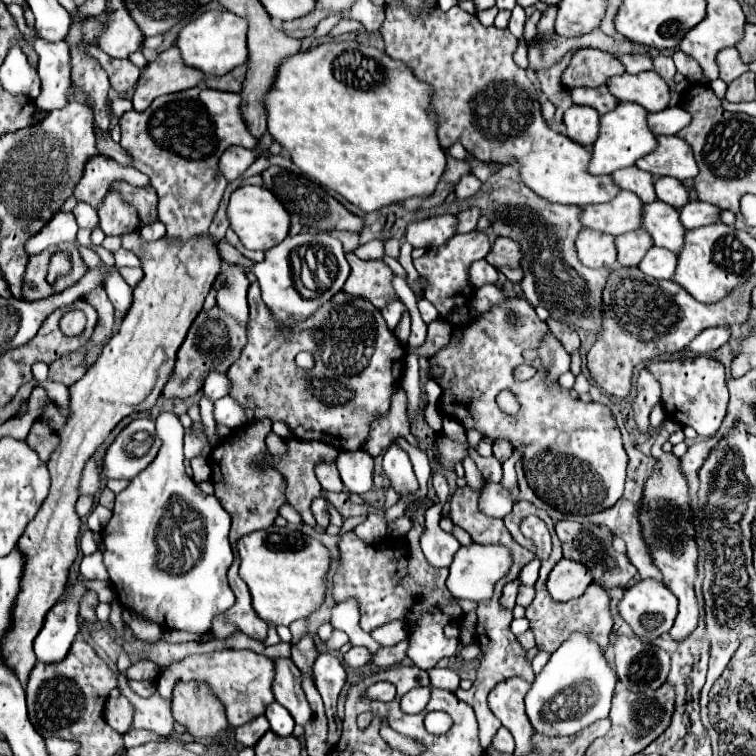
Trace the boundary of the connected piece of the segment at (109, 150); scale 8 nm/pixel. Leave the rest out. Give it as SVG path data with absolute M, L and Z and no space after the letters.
M98 129L94 131L96 133L96 149L106 155L106 157L112 157L114 161L118 161L120 165L130 165L130 155L118 145L112 141L110 133L98 133Z

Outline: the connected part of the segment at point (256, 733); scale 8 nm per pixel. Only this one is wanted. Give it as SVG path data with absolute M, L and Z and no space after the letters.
M262 715L262 717L256 717L254 721L242 725L236 729L236 741L242 743L244 747L254 747L254 743L270 729L268 725L268 719Z

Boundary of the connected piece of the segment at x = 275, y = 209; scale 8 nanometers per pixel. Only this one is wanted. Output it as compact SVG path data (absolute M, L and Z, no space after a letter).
M244 185L232 193L228 205L228 219L230 227L240 237L244 247L252 251L272 249L274 245L282 243L290 231L290 213L280 205L280 201L268 189L254 185Z

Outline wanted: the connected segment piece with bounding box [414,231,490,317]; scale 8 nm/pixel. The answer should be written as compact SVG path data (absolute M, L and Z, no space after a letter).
M470 231L466 235L458 233L446 245L436 247L436 249L428 249L420 259L414 259L416 271L430 281L430 285L424 291L424 297L440 311L440 317L446 317L456 307L468 303L468 299L474 293L474 287L468 281L468 267L474 261L484 259L488 251L490 251L490 241L488 241L486 233Z

